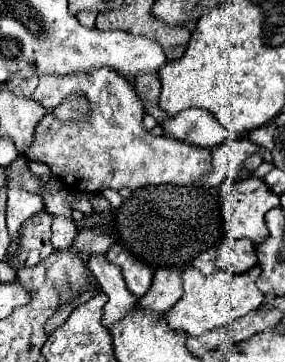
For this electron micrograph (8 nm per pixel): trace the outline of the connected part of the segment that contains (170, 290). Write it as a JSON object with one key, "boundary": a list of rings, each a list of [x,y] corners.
{"boundary":[[[173,267],[157,269],[151,289],[139,299],[139,307],[145,311],[165,313],[181,299],[181,271]]]}

